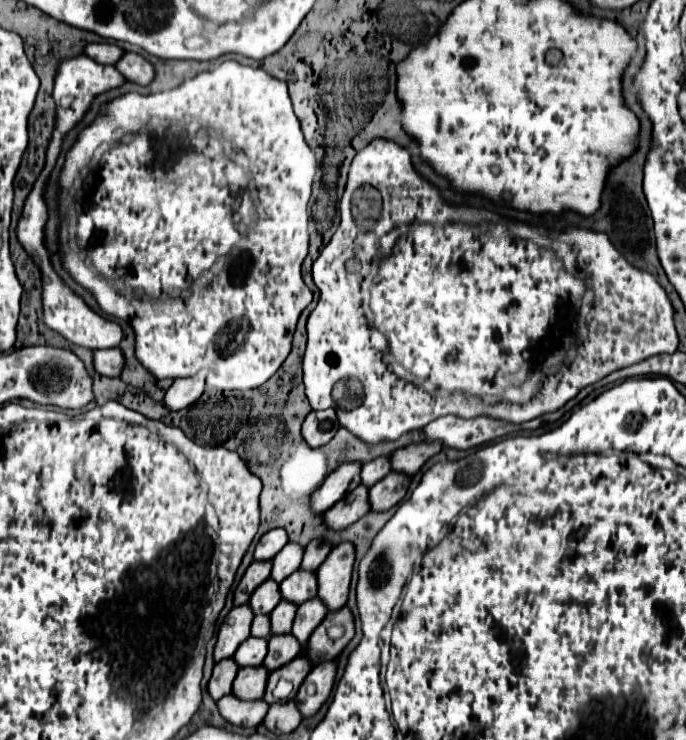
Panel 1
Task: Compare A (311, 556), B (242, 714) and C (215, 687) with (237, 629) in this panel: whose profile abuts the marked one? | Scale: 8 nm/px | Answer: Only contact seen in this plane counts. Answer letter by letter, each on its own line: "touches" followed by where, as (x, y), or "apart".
A: apart
B: apart
C: touches (225, 658)

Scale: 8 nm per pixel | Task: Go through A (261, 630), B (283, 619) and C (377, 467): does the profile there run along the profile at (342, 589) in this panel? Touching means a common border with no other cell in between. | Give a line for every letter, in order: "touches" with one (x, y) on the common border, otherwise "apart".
A: apart
B: apart
C: apart

